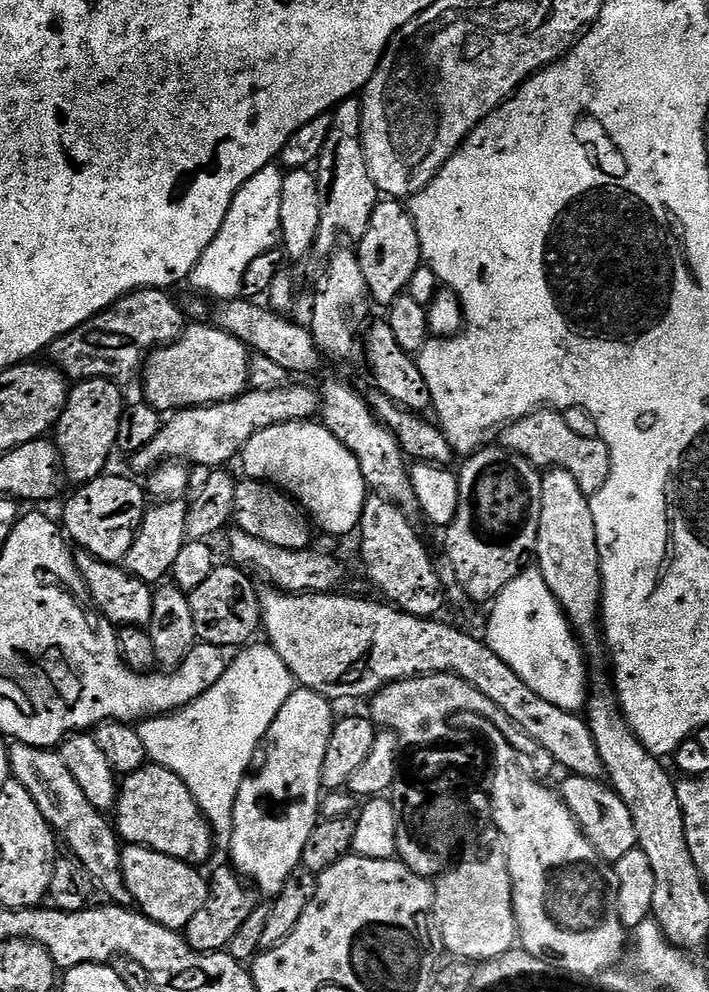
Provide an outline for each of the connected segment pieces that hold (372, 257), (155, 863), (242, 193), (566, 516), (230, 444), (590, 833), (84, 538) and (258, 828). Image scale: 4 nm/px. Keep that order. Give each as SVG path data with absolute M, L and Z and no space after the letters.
M396 198L381 199L370 218L370 226L366 226L366 234L362 234L355 249L362 266L362 274L366 277L369 297L373 301L376 299L381 306L392 304L396 298L405 295L408 283L422 266L414 218L411 211L400 204L403 203Z
M139 846L125 847L120 853L120 861L126 890L130 890L132 895L132 904L154 922L173 930L183 930L188 927L190 918L194 918L194 914L198 914L198 910L202 910L202 902L206 902L208 897L209 881L200 873L203 871L199 867Z
M279 167L263 168L242 186L242 190L238 190L238 194L234 194L234 202L230 206L226 222L222 222L222 230L218 230L214 242L206 246L198 266L194 266L192 271L190 284L198 291L205 292L200 294L213 296L213 301L216 302L237 299L241 295L240 287L246 266L250 266L250 262L254 262L258 254L266 254L281 243L280 215L284 177L285 173Z
M550 468L543 473L542 522L538 522L538 542L534 553L540 563L540 576L564 612L581 645L585 649L601 647L602 601L604 583L598 554L598 530L592 513L592 501L582 486L574 482L574 474L561 468Z
M292 382L276 390L249 390L233 400L223 400L201 408L182 408L161 423L154 442L131 453L131 471L150 474L165 462L187 462L192 466L201 464L204 470L223 469L235 456L237 459L243 453L246 442L250 442L254 434L270 426L289 424L295 420L312 420L319 413L321 399L317 389L315 392L304 384Z
M571 774L563 778L564 785L558 788L559 795L580 823L580 829L584 831L586 838L590 838L590 842L598 850L600 857L615 862L622 858L622 854L630 854L630 850L637 847L634 818L630 818L630 810L619 794L603 779L582 778Z
M105 474L94 478L89 484L81 484L64 508L62 528L67 539L94 558L107 564L120 564L126 558L130 546L144 521L146 492L131 480L133 477Z
M293 690L268 731L268 757L260 773L245 776L238 790L230 864L261 897L276 897L286 886L286 878L301 867L302 849L321 819L322 758L326 758L326 746L337 722L332 708L333 701L314 690Z

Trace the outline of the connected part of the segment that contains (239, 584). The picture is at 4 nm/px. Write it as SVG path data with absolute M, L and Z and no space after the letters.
M239 566L227 567L216 567L210 578L206 578L206 582L198 586L198 590L190 593L188 601L190 610L194 610L197 641L213 644L225 650L236 650L247 645L255 632L261 631L260 593L257 585L252 585L253 577L245 569Z

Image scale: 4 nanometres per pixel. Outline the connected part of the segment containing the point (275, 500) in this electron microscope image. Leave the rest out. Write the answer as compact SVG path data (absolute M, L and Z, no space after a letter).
M241 479L234 490L234 524L237 529L254 538L262 538L262 542L270 542L270 546L282 546L282 550L302 550L308 548L314 540L314 525L307 512L288 495L274 484L262 480Z

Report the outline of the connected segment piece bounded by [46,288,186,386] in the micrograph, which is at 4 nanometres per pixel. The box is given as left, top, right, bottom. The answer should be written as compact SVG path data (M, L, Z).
M138 288L135 292L127 292L122 299L114 302L105 312L100 312L94 318L82 322L82 326L57 336L55 342L46 349L46 356L49 356L47 359L51 367L59 370L72 382L90 378L106 378L127 386L135 376L137 379L148 353L153 348L173 344L185 330L185 309L179 308L168 296L171 295L162 288Z

